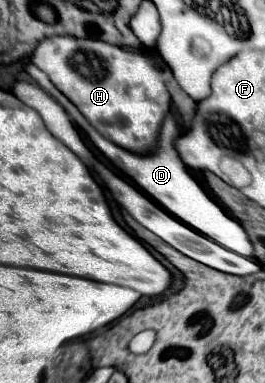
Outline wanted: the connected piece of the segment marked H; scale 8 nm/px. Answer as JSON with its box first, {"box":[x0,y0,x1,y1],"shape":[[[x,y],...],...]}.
{"box":[31,35,171,149],"shape":[[[67,35],[41,41],[33,53],[31,63],[43,69],[51,81],[57,83],[57,89],[61,89],[81,109],[81,113],[99,133],[105,133],[105,137],[117,141],[117,145],[125,145],[125,149],[149,149],[149,141],[157,137],[157,129],[171,109],[171,95],[163,81],[163,71],[153,63],[151,53],[153,49],[127,51],[99,39],[79,39]]]}

